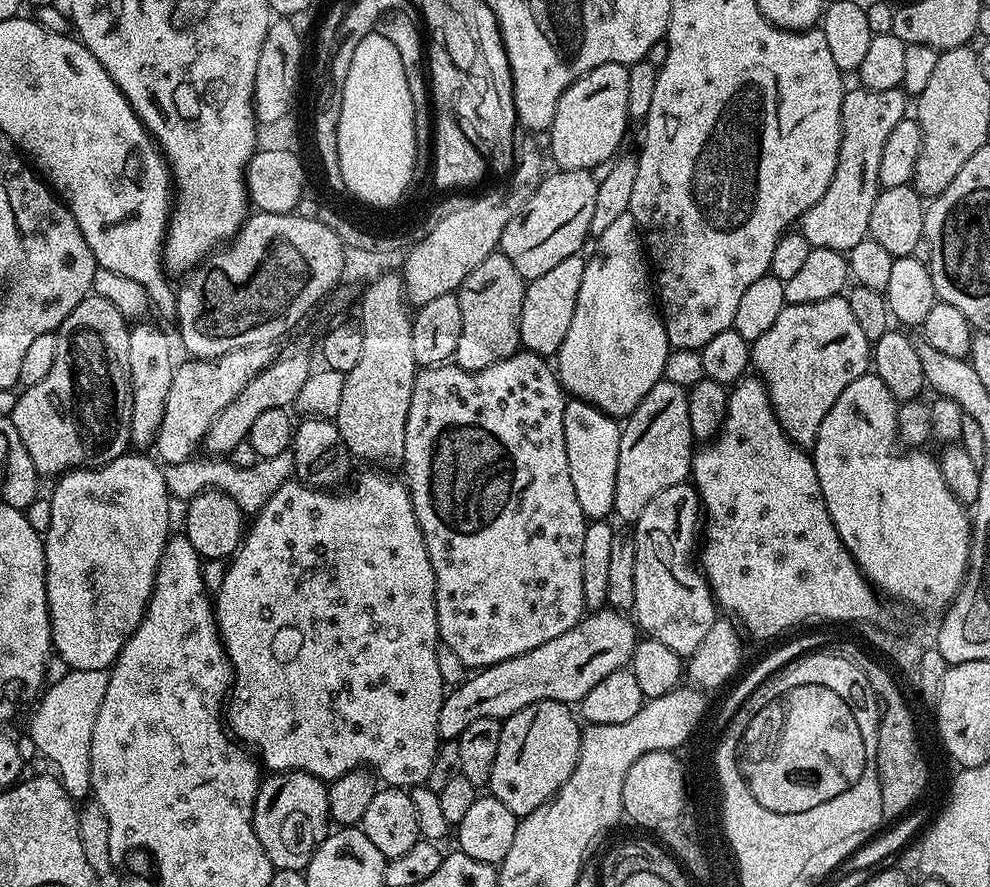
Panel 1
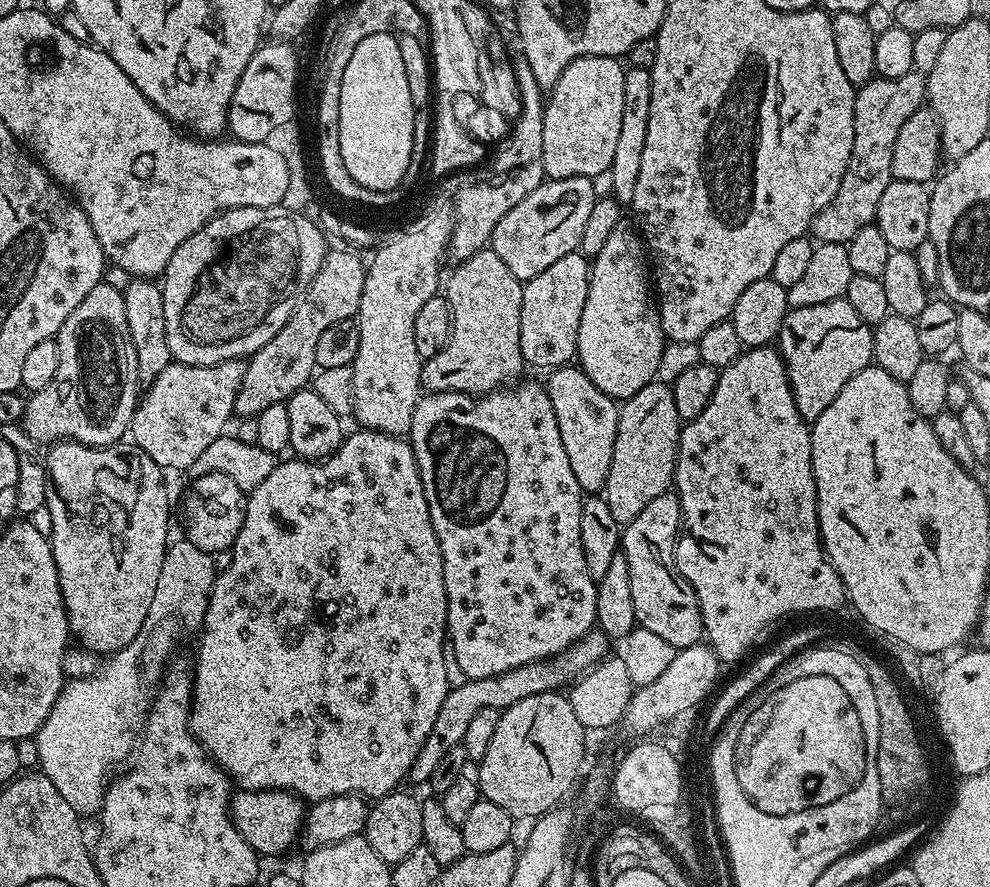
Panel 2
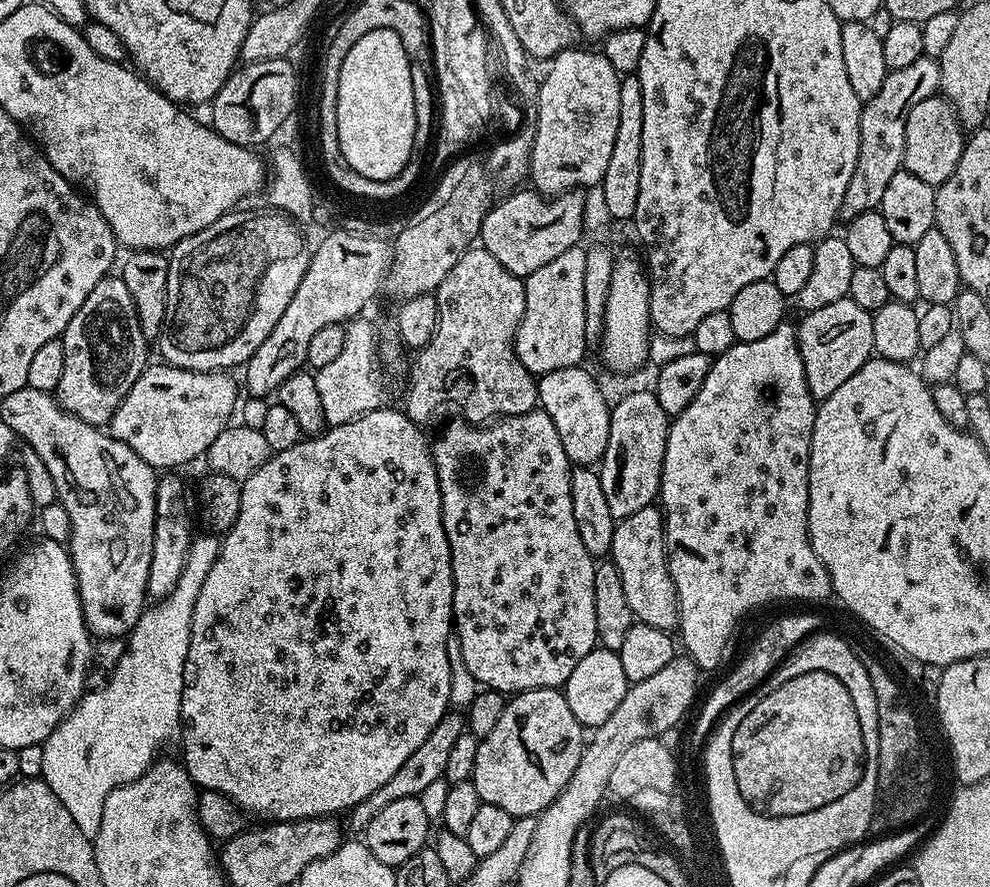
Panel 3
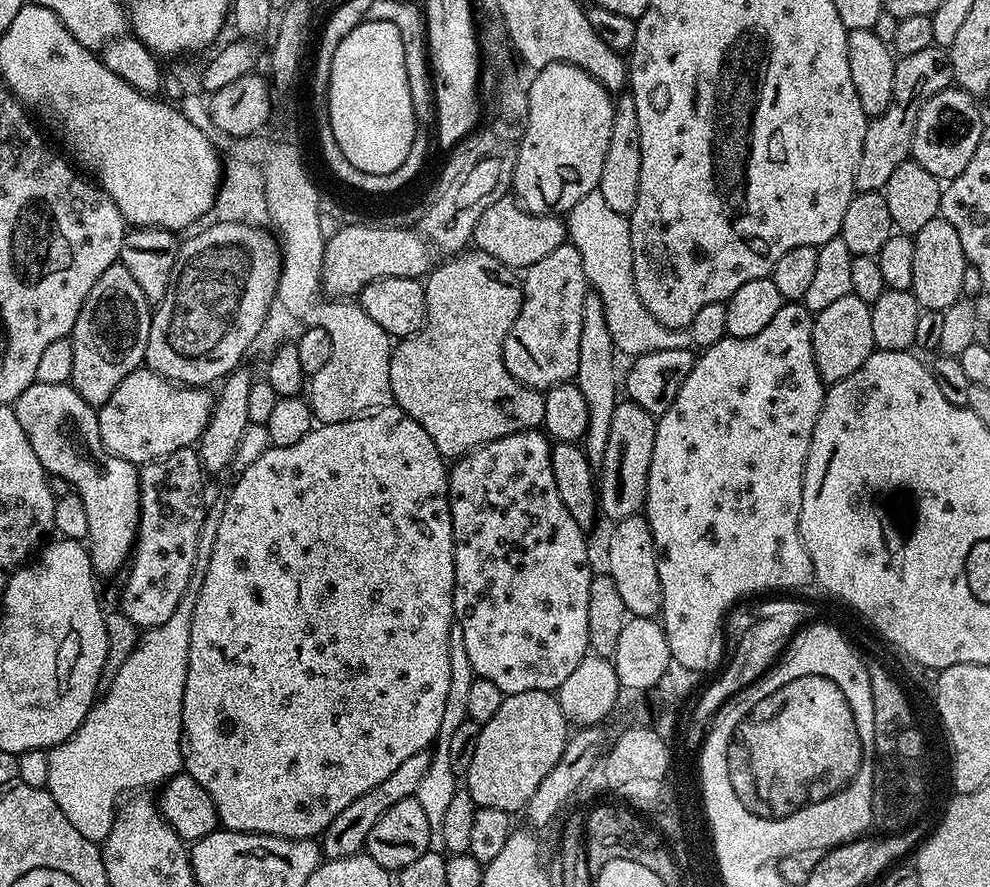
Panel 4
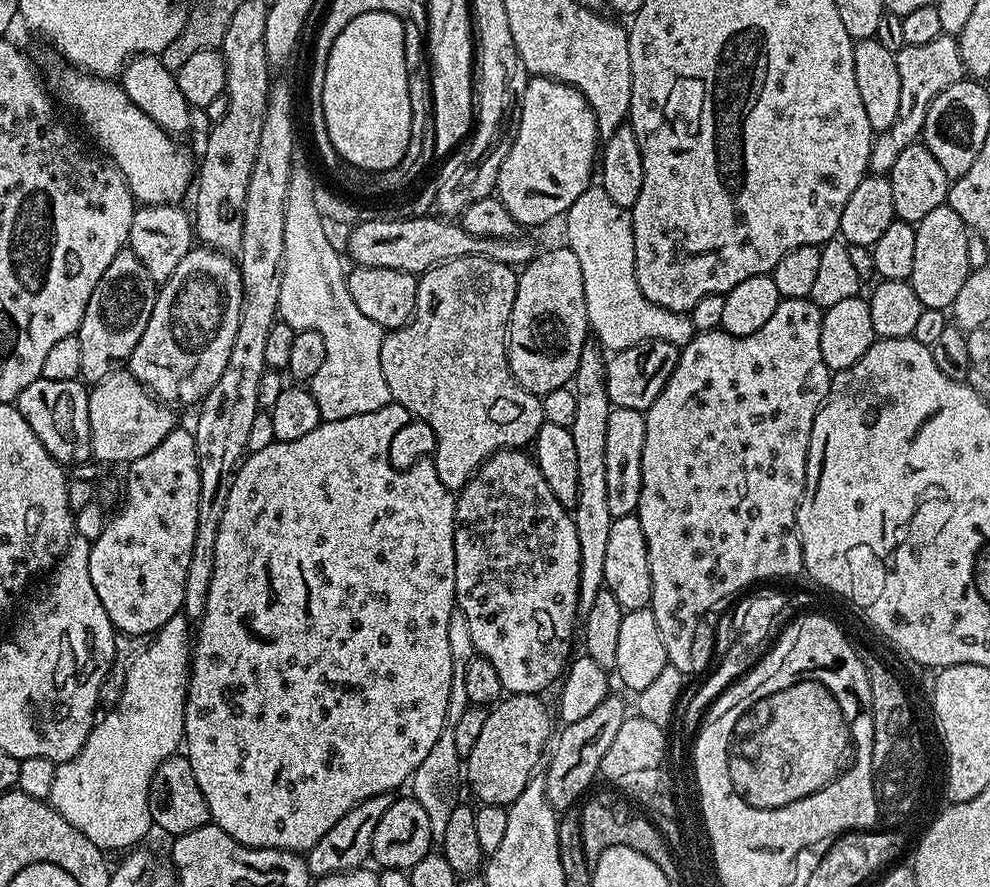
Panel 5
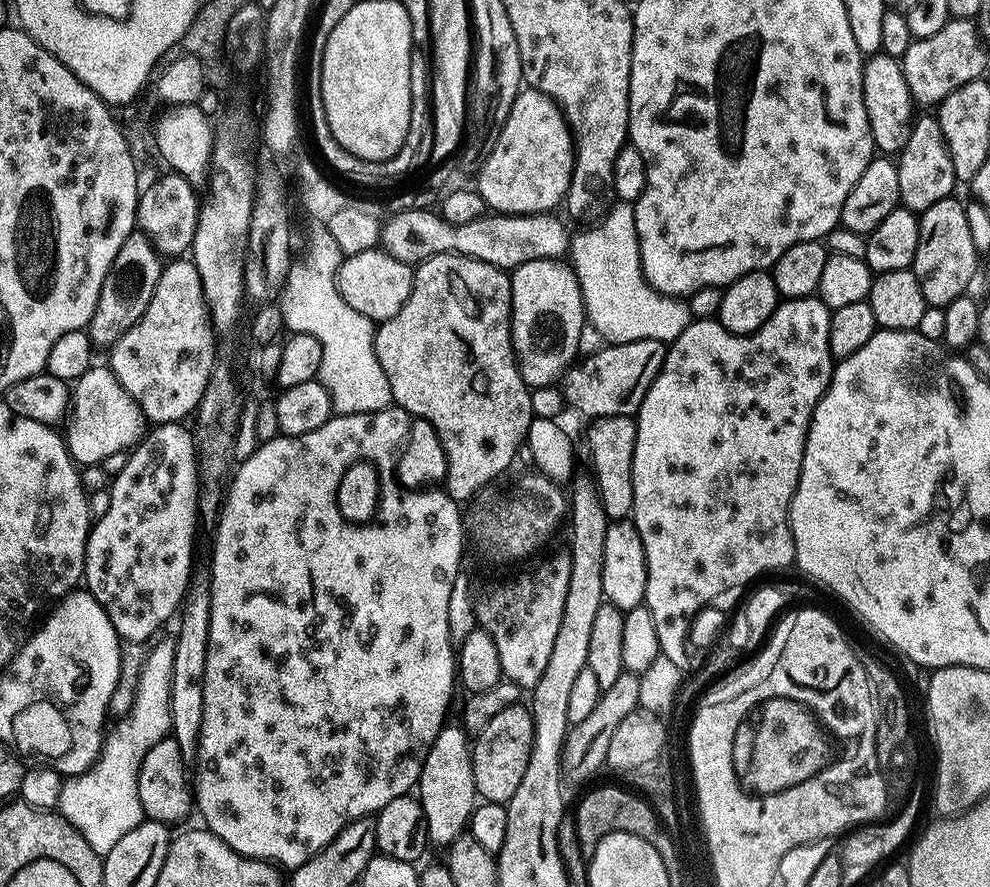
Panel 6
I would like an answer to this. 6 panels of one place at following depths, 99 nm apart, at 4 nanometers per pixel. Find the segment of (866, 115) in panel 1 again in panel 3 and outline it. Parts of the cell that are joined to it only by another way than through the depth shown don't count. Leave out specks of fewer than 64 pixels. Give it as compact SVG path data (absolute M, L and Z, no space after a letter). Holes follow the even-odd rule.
M920 56L918 62L910 66L902 66L902 70L889 72L886 82L882 82L882 90L874 94L874 98L863 101L860 110L860 129L858 130L858 162L854 166L854 174L850 174L850 182L846 186L846 198L842 198L840 220L847 222L863 212L874 212L882 202L882 193L894 174L901 171L906 150L906 118L910 118L910 110L922 102L922 98L937 95L940 86L940 61L930 56Z

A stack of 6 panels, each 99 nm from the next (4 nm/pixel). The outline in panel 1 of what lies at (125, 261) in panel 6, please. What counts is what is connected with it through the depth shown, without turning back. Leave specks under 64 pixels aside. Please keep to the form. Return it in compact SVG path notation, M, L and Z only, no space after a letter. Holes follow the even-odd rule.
M89 294L56 332L58 350L50 374L17 395L10 419L40 477L59 478L74 468L100 468L129 451L129 327L113 302Z

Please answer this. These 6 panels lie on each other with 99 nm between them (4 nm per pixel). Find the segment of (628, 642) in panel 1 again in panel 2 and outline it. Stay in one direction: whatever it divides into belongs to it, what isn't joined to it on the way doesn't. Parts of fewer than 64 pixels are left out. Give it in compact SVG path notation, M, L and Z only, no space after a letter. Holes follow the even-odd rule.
M593 630L587 632L578 642L570 645L565 652L547 660L535 660L532 664L518 666L501 676L494 678L482 678L481 680L468 680L462 686L449 688L442 706L438 709L438 719L434 721L434 727L426 742L422 742L422 750L418 752L418 758L414 760L414 766L408 771L408 780L411 783L427 785L432 779L434 769L438 767L438 761L446 755L450 746L461 743L466 734L466 726L474 714L479 714L487 708L505 709L514 706L514 702L522 702L522 698L530 698L530 694L542 694L543 692L555 692L571 685L580 679L584 673L589 672L595 664L601 664L609 655L610 641L603 632Z

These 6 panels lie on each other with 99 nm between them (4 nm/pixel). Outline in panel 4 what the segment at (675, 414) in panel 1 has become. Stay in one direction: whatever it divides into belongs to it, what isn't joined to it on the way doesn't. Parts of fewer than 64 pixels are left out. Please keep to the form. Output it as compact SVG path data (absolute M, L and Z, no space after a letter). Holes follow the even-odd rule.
M625 399L617 403L610 422L610 442L606 442L604 465L598 470L600 512L615 522L637 515L646 502L646 486L650 474L650 458L654 458L654 434L657 417L651 416L642 406Z

